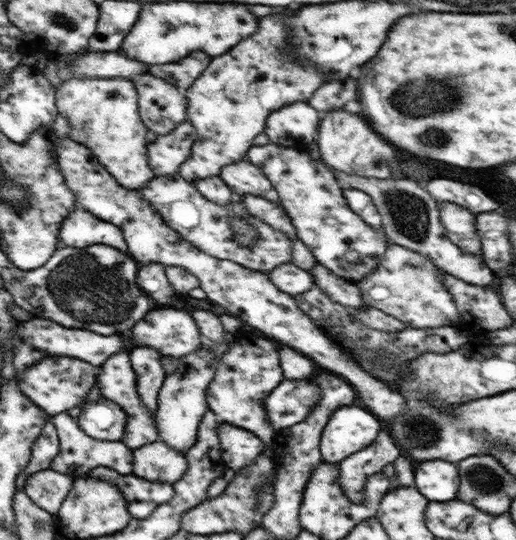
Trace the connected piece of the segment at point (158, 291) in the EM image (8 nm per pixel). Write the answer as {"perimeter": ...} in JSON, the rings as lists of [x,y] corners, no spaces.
{"perimeter":[[[162,264],[142,266],[138,273],[138,276],[140,276],[138,284],[148,296],[152,296],[152,300],[158,306],[176,306],[178,302],[176,302],[176,296],[174,296],[174,288],[166,280],[164,268]]]}

